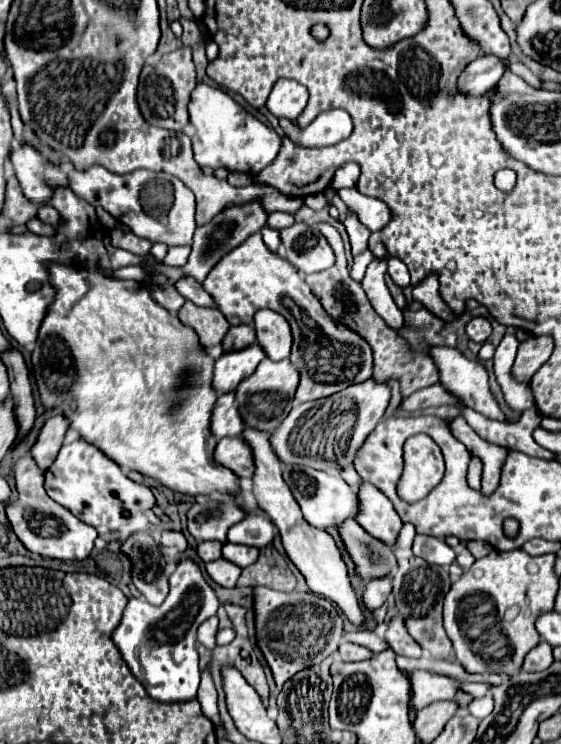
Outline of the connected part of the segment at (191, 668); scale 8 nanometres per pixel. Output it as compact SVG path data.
M182 560L176 566L176 572L170 576L170 592L160 606L154 606L146 600L130 598L130 602L126 606L126 612L122 616L122 624L114 630L114 644L118 644L124 660L130 666L130 670L134 672L134 676L142 682L142 686L146 688L146 692L154 700L180 702L180 700L190 700L190 698L196 696L196 690L198 690L198 684L200 684L196 630L208 616L216 614L218 606L220 606L220 602L218 602L214 590L204 580L200 568L190 560Z

